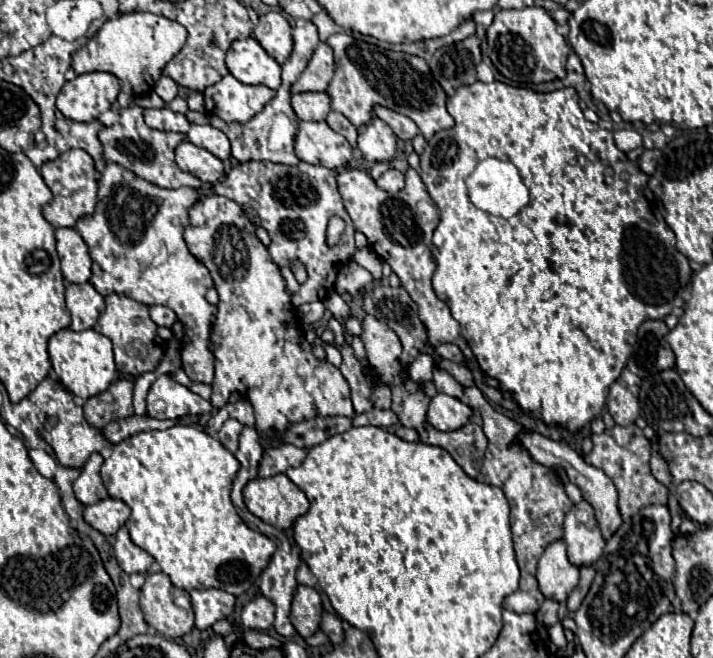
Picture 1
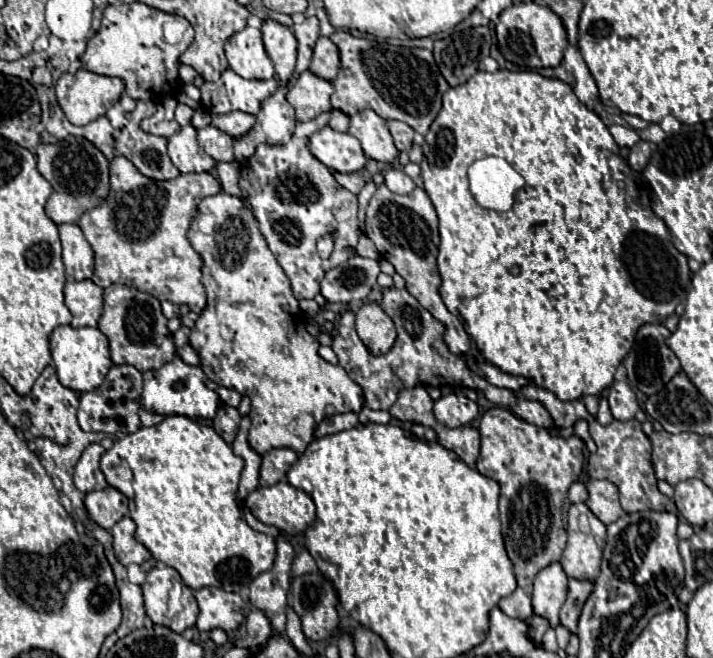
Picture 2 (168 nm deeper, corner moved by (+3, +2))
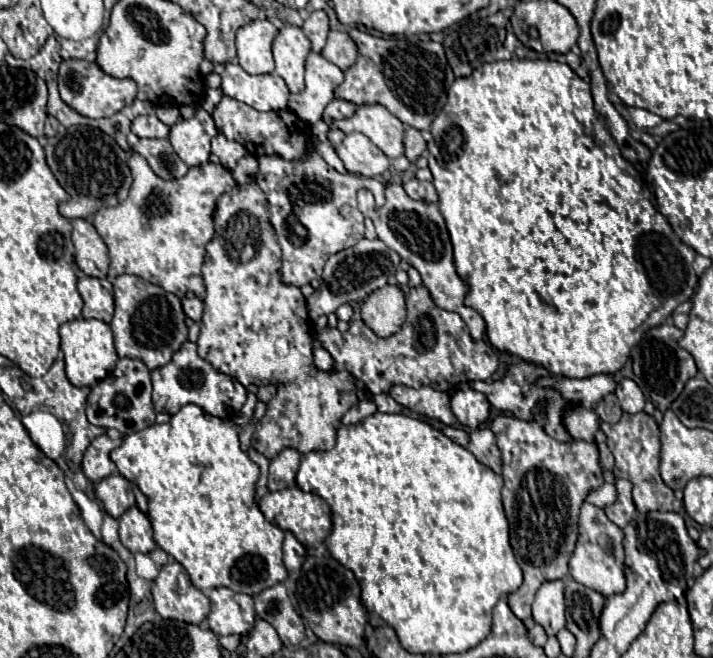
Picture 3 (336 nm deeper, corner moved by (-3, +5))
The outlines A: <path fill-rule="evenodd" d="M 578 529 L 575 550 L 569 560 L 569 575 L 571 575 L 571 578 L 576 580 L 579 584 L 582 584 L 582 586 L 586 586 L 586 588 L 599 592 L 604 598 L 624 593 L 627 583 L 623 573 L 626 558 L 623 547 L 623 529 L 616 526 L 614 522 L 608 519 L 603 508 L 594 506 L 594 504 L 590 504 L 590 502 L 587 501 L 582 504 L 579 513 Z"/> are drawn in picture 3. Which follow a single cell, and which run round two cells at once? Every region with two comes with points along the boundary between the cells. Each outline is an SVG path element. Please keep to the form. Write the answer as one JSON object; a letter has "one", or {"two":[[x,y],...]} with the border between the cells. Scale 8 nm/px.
{"A":"one"}

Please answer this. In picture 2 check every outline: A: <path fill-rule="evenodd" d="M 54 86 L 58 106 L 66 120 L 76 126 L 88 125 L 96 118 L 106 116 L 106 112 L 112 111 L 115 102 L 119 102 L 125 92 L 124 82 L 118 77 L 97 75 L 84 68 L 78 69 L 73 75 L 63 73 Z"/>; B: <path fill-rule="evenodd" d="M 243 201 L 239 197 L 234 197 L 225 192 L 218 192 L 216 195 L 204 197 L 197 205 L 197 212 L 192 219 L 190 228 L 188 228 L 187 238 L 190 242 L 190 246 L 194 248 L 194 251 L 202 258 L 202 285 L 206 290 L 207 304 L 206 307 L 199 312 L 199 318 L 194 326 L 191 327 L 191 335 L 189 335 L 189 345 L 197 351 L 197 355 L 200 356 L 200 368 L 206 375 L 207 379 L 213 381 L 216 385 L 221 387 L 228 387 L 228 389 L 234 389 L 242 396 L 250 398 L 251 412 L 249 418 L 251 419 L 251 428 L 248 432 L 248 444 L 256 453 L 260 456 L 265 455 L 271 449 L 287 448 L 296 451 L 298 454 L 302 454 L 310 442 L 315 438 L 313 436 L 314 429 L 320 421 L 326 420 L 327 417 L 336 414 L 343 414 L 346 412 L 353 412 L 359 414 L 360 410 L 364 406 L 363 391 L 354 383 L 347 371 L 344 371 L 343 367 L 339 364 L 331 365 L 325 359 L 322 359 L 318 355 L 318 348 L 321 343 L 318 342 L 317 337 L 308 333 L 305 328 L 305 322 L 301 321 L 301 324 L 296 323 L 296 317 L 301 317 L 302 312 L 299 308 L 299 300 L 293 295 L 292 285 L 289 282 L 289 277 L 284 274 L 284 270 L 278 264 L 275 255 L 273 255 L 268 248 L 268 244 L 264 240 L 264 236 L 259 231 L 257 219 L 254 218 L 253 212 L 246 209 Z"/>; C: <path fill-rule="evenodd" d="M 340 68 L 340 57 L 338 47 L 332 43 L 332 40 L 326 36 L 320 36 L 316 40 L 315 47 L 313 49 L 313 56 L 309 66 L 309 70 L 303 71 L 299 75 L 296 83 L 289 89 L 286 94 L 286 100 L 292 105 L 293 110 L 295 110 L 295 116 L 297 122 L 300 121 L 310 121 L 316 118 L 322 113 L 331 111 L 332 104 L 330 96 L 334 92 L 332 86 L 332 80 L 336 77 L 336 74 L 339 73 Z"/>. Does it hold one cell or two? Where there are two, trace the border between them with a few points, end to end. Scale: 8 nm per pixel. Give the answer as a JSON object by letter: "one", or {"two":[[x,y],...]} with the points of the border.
{"A":"one","B":"one","C":{"two":[[308,70],[319,76],[330,81]]}}

